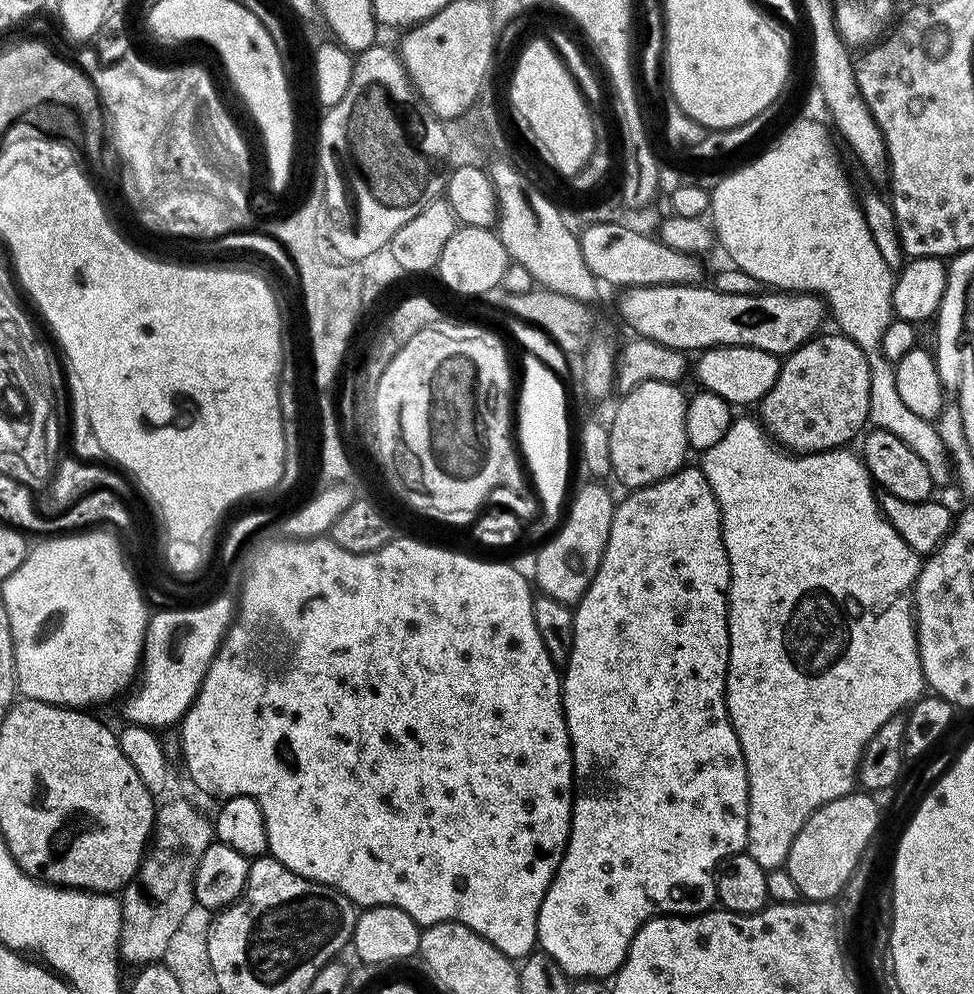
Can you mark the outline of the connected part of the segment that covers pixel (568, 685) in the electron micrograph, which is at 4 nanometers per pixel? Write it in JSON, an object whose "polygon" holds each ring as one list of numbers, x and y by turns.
{"polygon":[[685,466,678,469,673,476,667,476,664,480,654,482,645,488,637,488,627,493,624,501,615,505,610,526,610,538,606,542,606,550,602,554,602,562,581,598,575,605,574,611,574,638,572,648,568,652,568,663,562,672,562,699,564,702,564,720,568,723,568,737,572,743,572,770,574,784,578,791,572,801,572,829,568,835,568,845,564,847,564,857,560,860,558,870,552,879,552,885,546,890,542,906,538,910,538,926,536,938,539,951,545,952,569,978,612,978,617,970,624,965,626,954,630,950,630,942,634,934,648,920,656,916,691,916,709,911,717,903,716,899,716,870,721,860,733,856,736,852,742,852,748,846,748,779,746,778,746,758,742,754,742,746,738,742,738,734,732,725,732,719,728,716,728,703,726,702,726,678,728,677,728,655,730,654,730,638,728,637,728,584,730,583,730,562,726,554,726,546,720,529,720,507,710,490,710,482,706,474,699,466]]}

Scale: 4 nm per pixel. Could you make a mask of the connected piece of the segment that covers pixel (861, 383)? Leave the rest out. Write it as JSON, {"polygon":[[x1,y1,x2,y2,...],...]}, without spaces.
{"polygon":[[832,330,829,336,817,334,802,347,783,357,780,373,764,399,758,405,759,419,775,443,792,454,829,452,831,448,851,445,856,435,865,431,870,410,870,366,868,355,849,336]]}

